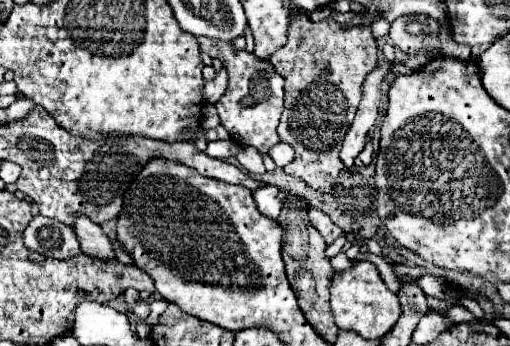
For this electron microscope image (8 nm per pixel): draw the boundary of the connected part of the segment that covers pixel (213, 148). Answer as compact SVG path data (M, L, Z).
M231 138L227 140L215 140L215 142L209 142L207 150L205 150L209 156L215 156L219 160L227 160L231 156L235 156L239 152L239 144Z

